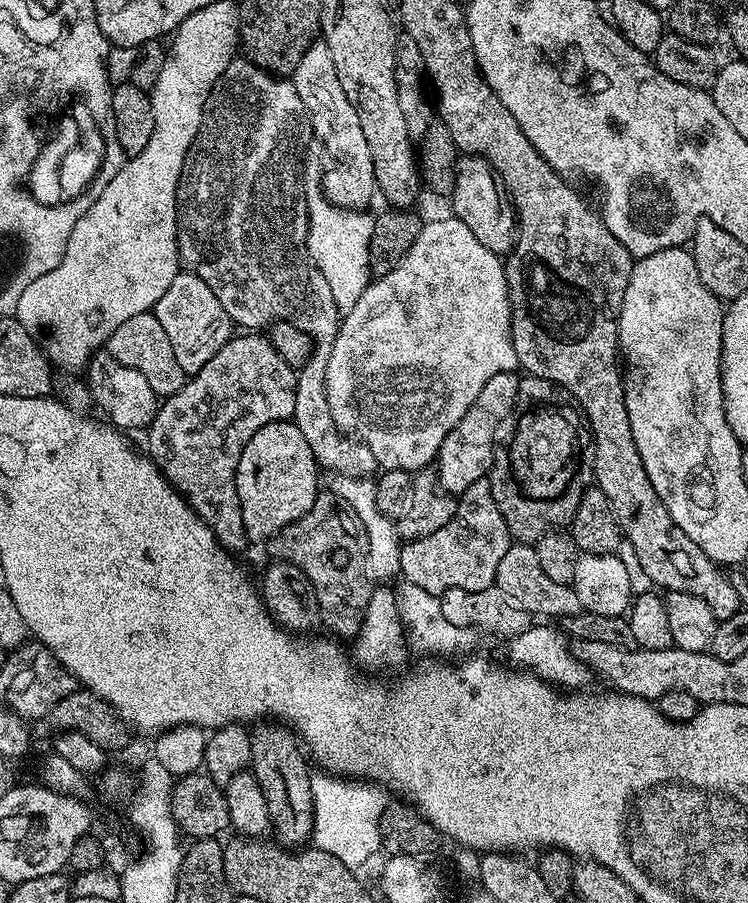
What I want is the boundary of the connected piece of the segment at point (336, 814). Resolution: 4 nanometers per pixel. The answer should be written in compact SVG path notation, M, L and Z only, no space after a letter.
M313 773L311 780L312 811L315 826L313 845L338 858L347 868L360 870L381 849L382 810L388 801L385 789L371 781L343 780L331 773Z

